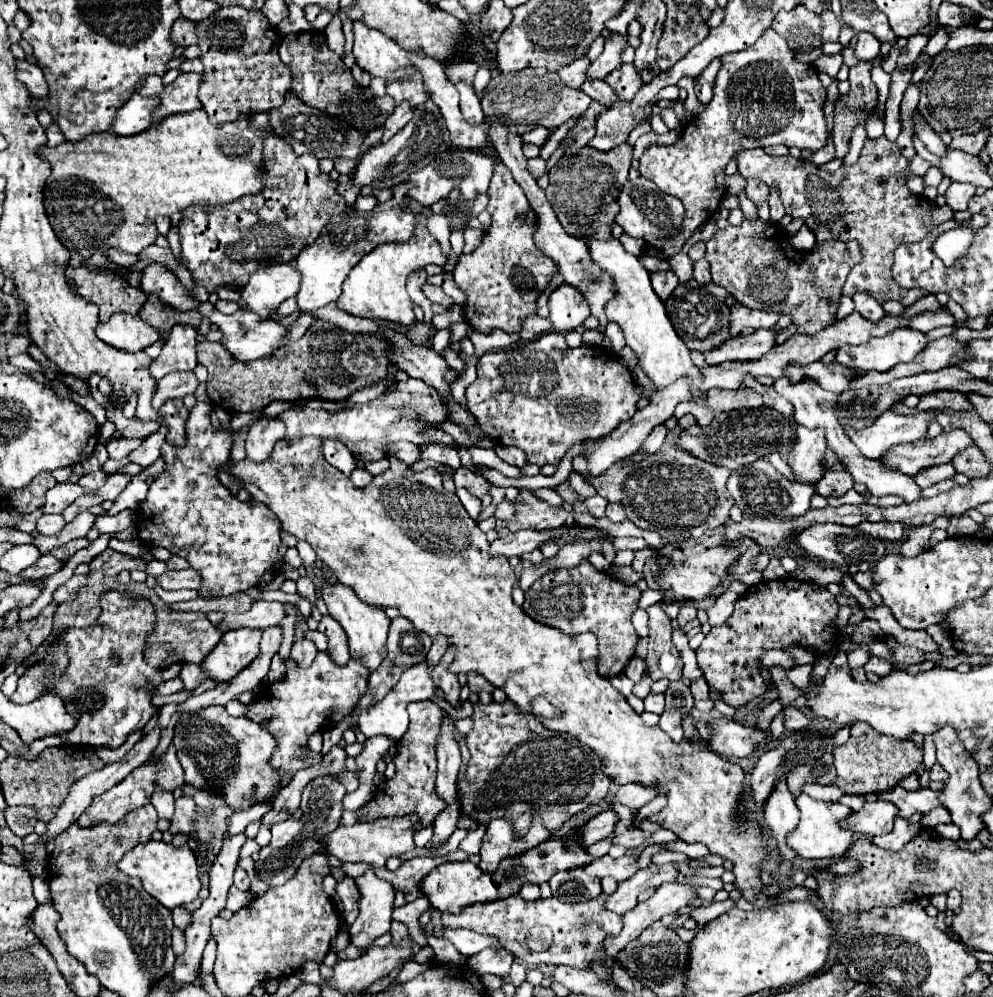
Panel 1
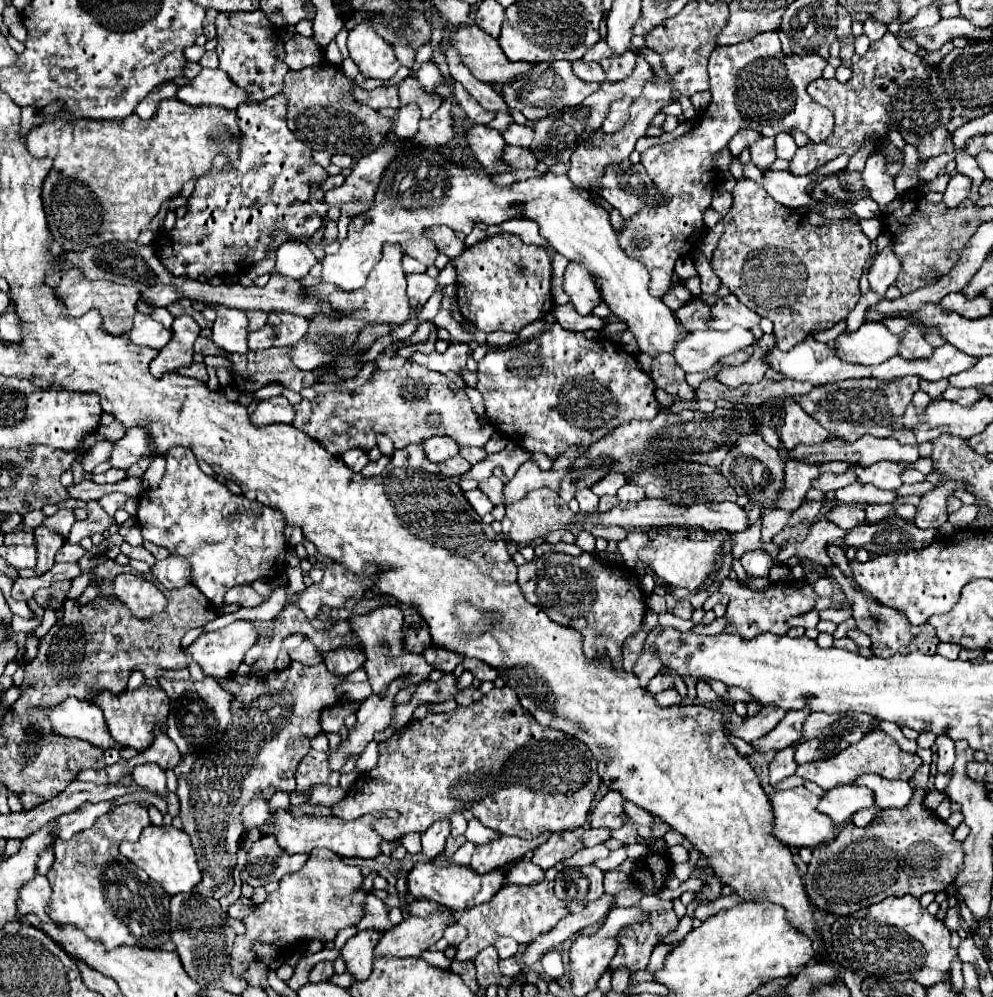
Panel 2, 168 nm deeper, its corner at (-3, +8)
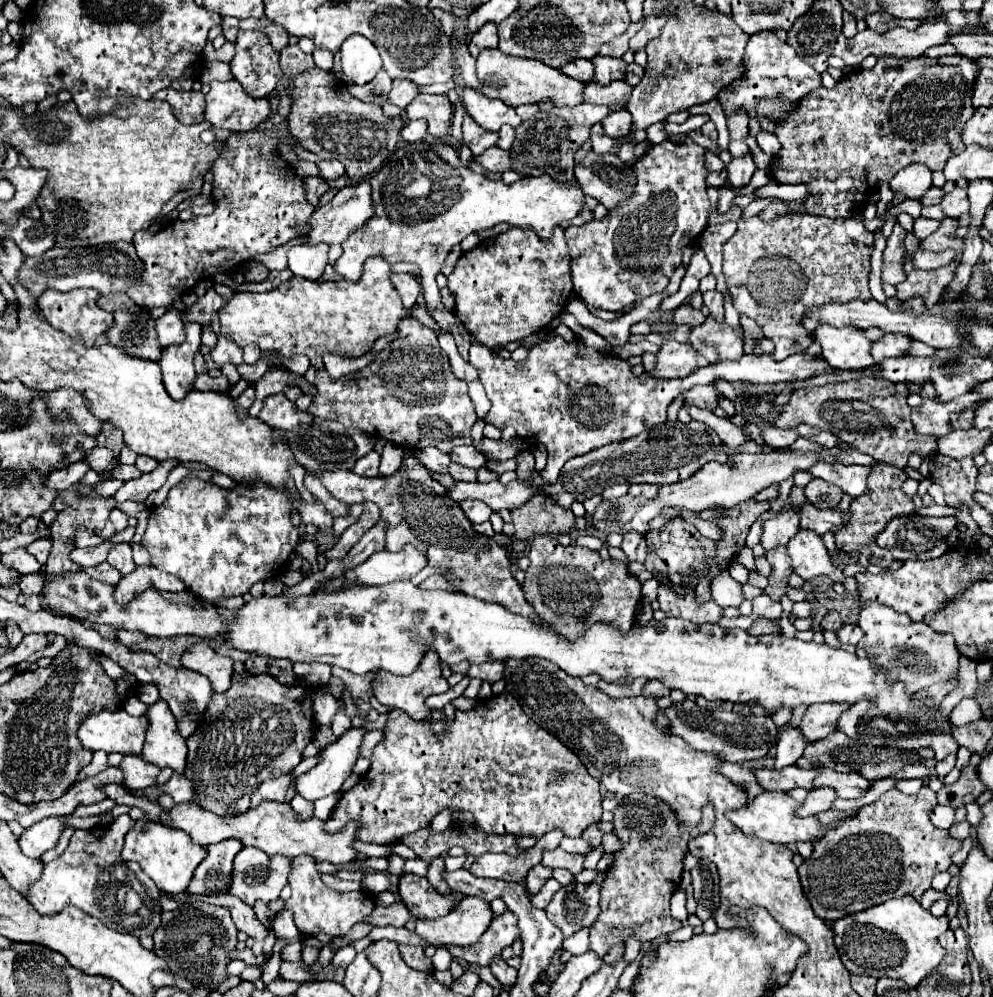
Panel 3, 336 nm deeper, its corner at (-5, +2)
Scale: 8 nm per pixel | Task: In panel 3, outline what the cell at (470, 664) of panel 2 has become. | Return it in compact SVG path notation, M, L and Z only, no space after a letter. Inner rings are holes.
M491 661L491 663L481 663L481 665L471 665L467 675L489 681L489 683L495 683L495 681L503 679L503 671L505 671L505 663Z

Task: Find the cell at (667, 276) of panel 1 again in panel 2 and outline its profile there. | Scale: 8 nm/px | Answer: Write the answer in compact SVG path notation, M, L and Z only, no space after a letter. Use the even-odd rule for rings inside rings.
M677 281L677 283L673 283L673 285L667 289L667 295L663 295L663 303L665 303L669 309L675 311L677 307L685 305L691 297L693 297L693 295L689 293L689 289L687 289L681 281Z

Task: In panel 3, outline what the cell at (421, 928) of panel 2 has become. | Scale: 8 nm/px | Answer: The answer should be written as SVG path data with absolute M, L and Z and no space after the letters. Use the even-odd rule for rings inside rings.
M463 897L445 917L433 921L417 921L417 933L425 937L431 945L435 943L455 943L473 945L489 927L493 919L491 905L479 897Z

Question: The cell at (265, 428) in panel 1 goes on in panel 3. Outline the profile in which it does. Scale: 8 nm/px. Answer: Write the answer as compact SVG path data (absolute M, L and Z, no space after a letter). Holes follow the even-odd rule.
M285 393L265 397L263 409L257 417L265 421L269 427L283 431L295 431L301 425L309 425L313 421L313 415L309 411L299 411L295 403L285 397Z

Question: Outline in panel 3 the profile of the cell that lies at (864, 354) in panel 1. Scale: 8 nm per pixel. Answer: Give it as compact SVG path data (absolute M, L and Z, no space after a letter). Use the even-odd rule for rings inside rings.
M821 325L813 331L815 341L821 345L821 357L835 369L865 369L873 365L871 357L871 341L855 327L831 327L831 325Z

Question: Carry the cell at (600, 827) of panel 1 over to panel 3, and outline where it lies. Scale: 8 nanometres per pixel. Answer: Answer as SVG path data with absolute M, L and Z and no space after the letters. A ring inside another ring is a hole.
M539 863L539 865L535 865L535 867L529 871L527 879L525 879L527 895L529 895L529 893L533 893L533 895L535 895L535 893L543 887L543 883L545 883L549 877L551 877L551 869L549 869L549 867L543 867L541 863Z

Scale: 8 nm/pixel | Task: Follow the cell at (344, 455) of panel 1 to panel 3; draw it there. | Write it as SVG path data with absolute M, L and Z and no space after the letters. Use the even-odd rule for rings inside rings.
M371 451L371 453L367 453L365 457L361 457L357 461L353 471L361 477L379 477L379 461L381 461L381 455Z

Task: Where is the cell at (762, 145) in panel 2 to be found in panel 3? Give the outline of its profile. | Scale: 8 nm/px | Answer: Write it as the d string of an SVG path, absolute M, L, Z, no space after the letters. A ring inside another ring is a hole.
M761 131L761 133L757 135L757 143L759 143L761 151L767 153L767 155L775 155L777 149L781 147L781 145L779 145L779 139L777 139L773 133L767 133L767 131Z

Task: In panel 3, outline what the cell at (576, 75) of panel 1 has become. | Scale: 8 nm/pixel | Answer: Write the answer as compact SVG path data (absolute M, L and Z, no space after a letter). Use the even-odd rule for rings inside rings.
M645 17L639 21L639 23L631 23L629 25L629 29L621 35L621 41L617 41L617 43L605 43L603 47L601 47L601 51L599 51L599 55L607 55L607 57L621 57L627 49L629 49L629 39L643 27L643 21L645 21Z

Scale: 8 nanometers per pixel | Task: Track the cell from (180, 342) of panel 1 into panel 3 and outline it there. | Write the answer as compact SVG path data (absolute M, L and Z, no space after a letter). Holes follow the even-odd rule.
M185 323L187 339L181 345L169 345L163 351L159 367L163 371L163 385L171 399L183 399L191 389L197 377L193 367L193 355L201 345L201 325Z

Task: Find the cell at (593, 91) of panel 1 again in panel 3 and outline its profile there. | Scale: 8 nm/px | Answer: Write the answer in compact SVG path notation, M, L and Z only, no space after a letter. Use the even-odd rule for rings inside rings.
M569 61L569 65L563 65L561 71L573 79L579 79L583 83L589 83L593 77L593 65L591 61Z

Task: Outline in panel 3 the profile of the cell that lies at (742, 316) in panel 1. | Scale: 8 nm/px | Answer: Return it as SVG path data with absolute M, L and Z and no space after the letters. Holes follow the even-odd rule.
M707 317L701 327L691 329L689 343L709 363L739 359L743 355L743 337L735 333L727 323L713 321L713 317Z

